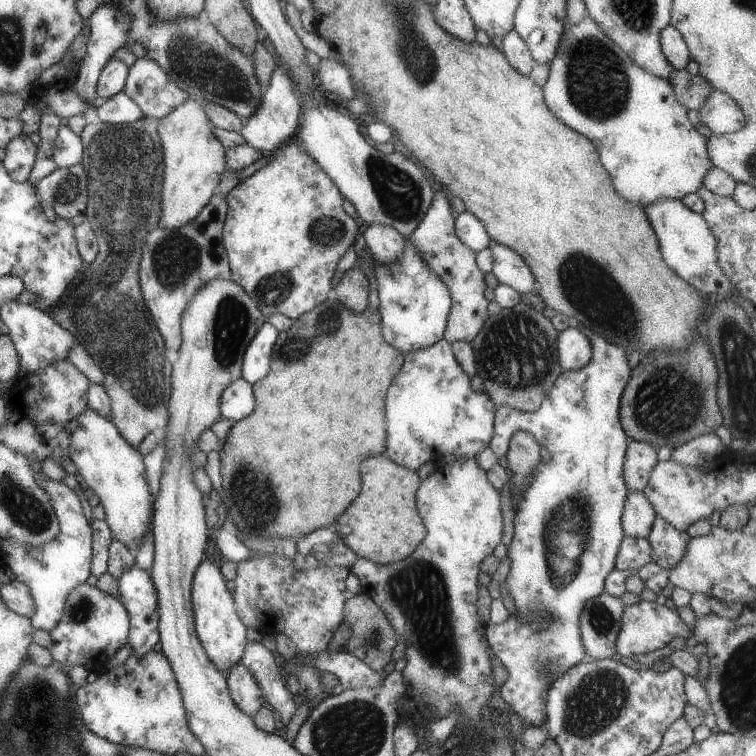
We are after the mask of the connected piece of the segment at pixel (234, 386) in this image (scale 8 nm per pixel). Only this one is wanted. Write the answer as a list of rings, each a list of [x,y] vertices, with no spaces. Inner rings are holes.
[[[237,378],[223,390],[218,408],[220,417],[227,419],[231,424],[246,418],[254,408],[252,386]]]

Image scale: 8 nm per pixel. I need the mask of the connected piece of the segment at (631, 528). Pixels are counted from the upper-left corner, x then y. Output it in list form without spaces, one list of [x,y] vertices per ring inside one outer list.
[[[629,491],[621,516],[622,532],[629,537],[646,538],[655,518],[655,512],[642,492]]]

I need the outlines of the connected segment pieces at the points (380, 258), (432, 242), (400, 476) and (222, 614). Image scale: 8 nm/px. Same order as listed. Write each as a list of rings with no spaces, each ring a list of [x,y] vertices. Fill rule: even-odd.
[[[372,223],[363,230],[365,249],[376,264],[389,263],[402,252],[405,240],[397,230],[386,225]]]
[[[444,191],[435,193],[425,215],[411,232],[409,242],[417,248],[422,260],[434,274],[437,274],[450,293],[450,310],[446,319],[444,340],[449,344],[458,341],[470,344],[488,318],[488,302],[483,296],[486,288],[485,275],[477,269],[474,260],[476,254],[455,237],[453,217],[449,195]]]
[[[383,454],[365,458],[359,470],[360,492],[335,520],[335,532],[356,559],[369,560],[378,566],[404,560],[426,536],[414,502],[414,493],[420,484],[419,476],[415,471],[388,460]],[[345,526],[349,528],[349,534],[343,532]]]
[[[207,558],[194,571],[190,589],[190,602],[194,617],[194,630],[203,651],[209,658],[209,663],[219,673],[230,671],[240,663],[242,658],[246,644],[246,627],[239,621],[232,594],[225,588],[219,566],[211,563]]]

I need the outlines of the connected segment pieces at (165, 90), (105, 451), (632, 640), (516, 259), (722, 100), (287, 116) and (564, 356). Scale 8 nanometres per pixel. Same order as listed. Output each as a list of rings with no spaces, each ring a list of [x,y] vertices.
[[[146,56],[136,59],[128,69],[122,92],[141,110],[143,117],[157,120],[189,98]]]
[[[88,407],[77,417],[77,426],[68,434],[67,455],[75,465],[81,480],[91,489],[103,506],[104,522],[113,537],[129,550],[135,551],[151,522],[151,498],[145,483],[142,457],[137,450],[122,440],[109,419]]]
[[[642,600],[632,606],[625,606],[622,614],[621,629],[614,645],[617,658],[632,658],[638,654],[646,654],[665,647],[673,638],[689,639],[692,636],[692,632],[689,632],[675,610],[660,606],[653,600]]]
[[[493,241],[488,248],[492,257],[490,272],[498,284],[509,286],[521,295],[529,294],[536,289],[535,278],[521,256]]]
[[[712,88],[711,94],[704,99],[698,109],[698,120],[712,135],[725,135],[740,130],[744,124],[744,115],[727,94]]]
[[[277,66],[271,74],[268,86],[264,90],[261,105],[243,124],[238,134],[243,141],[255,151],[275,153],[285,140],[293,138],[298,128],[297,117],[300,113],[300,103],[292,90],[288,75],[281,66]]]
[[[567,328],[557,336],[557,360],[562,371],[581,369],[589,362],[592,353],[587,338],[575,330]]]

